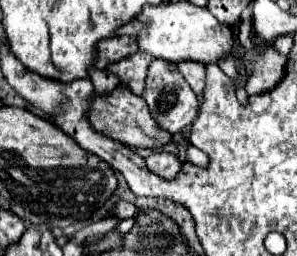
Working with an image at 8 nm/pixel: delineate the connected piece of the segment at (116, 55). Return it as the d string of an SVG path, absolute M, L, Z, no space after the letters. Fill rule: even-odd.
M112 36L108 40L100 40L96 44L96 68L106 68L112 62L118 62L130 54L138 52L136 36Z

